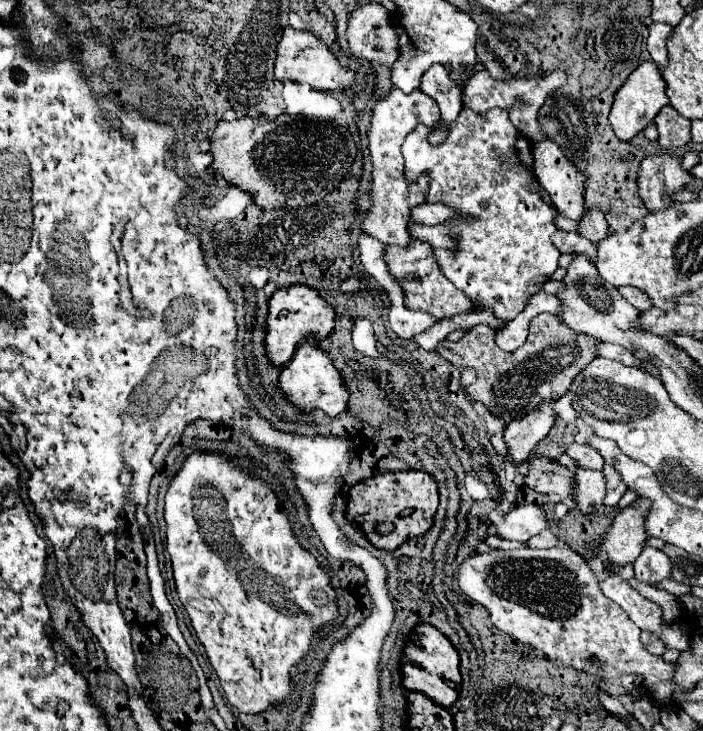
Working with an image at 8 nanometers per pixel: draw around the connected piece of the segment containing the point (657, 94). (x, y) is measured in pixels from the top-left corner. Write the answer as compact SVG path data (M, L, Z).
M648 62L640 64L630 76L628 80L620 86L620 90L614 94L614 102L612 102L612 110L610 110L610 126L614 130L614 134L618 136L618 140L628 142L632 140L638 132L642 132L646 126L652 124L654 116L660 112L662 106L668 104L668 96L666 96L666 84L662 80L660 70Z

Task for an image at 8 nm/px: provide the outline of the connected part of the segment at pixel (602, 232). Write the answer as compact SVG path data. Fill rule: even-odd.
M588 208L586 214L578 220L578 234L588 238L592 244L600 244L606 236L610 236L610 226L604 218L604 212L598 208Z

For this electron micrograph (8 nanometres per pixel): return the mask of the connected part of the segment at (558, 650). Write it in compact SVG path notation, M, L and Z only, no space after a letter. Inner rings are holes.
M518 548L518 550L492 550L488 554L472 554L458 566L458 586L474 602L482 604L490 612L490 620L496 628L504 630L522 644L532 646L546 658L588 672L596 678L620 678L624 674L638 674L644 678L644 686L650 692L650 698L660 706L674 704L674 694L684 692L672 682L674 664L664 662L660 656L652 656L640 642L640 628L630 620L618 604L608 600L600 586L598 578L586 564L586 560L570 548Z

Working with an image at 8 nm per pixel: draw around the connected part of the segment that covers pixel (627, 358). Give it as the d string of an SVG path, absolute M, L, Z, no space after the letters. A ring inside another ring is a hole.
M598 344L598 356L610 358L610 360L620 360L624 366L642 368L642 360L636 358L628 348L622 348L618 344Z

